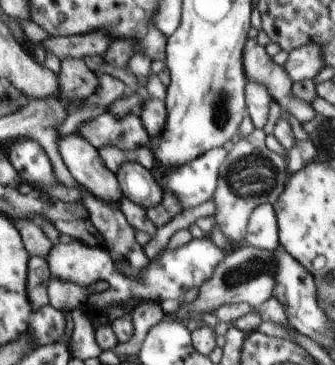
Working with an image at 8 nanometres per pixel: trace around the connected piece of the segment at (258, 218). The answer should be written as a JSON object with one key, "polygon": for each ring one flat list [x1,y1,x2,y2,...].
{"polygon":[[270,203,260,204,249,217,245,244,263,250,276,250,279,246,278,224]]}

